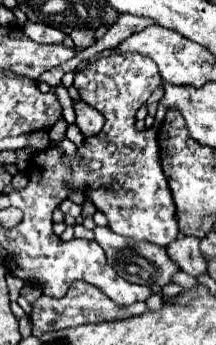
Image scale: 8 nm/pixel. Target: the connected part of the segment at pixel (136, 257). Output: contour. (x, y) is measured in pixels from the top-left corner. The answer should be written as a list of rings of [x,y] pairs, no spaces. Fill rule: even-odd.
[[[97,226],[95,230],[97,244],[105,250],[109,264],[117,270],[119,276],[123,276],[129,282],[145,284],[145,286],[165,286],[171,282],[173,272],[177,270],[177,264],[173,264],[165,252],[165,248],[157,244],[145,244],[145,240],[129,240],[125,236],[115,234],[109,226]]]

